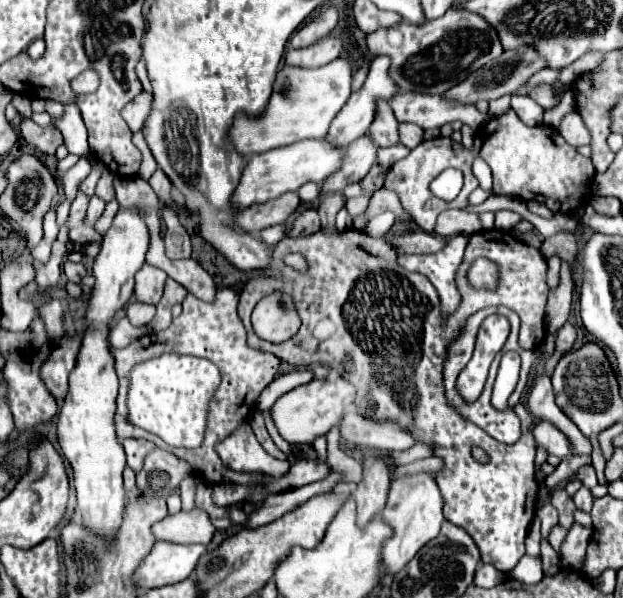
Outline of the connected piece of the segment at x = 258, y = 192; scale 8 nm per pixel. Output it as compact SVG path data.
M322 139L300 141L294 145L270 149L266 153L250 155L250 159L242 171L240 183L238 183L236 191L232 193L232 203L240 211L254 203L266 203L284 193L298 191L306 181L316 181L320 185L320 181L324 181L330 173L334 173L338 169L338 165L342 165L342 157L344 157L344 149L334 149L332 145L326 145L326 141L322 141Z

